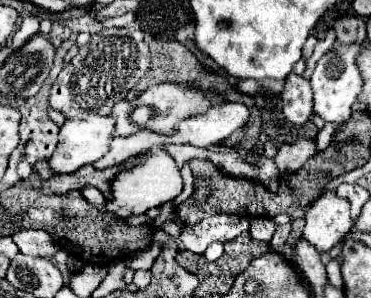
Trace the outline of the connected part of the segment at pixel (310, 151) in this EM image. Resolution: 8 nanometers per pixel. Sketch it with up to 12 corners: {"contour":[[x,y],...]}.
{"contour":[[316,139],[278,147],[280,173],[294,173],[316,155]]}

